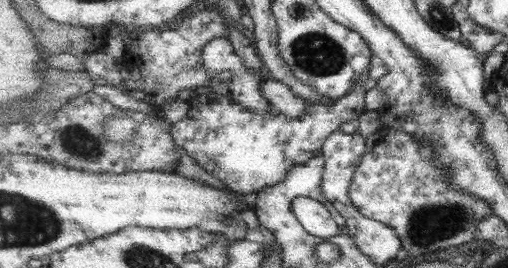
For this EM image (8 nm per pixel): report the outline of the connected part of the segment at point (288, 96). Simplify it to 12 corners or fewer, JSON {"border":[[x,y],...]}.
{"border":[[275,79],[261,82],[273,108],[293,119],[308,109],[304,97]]}

